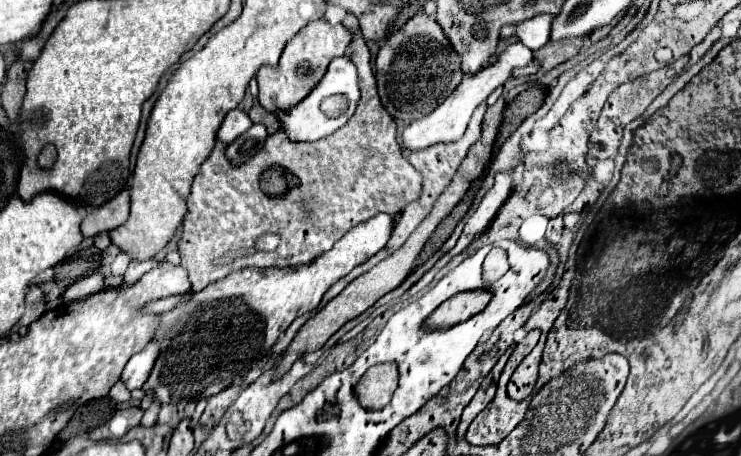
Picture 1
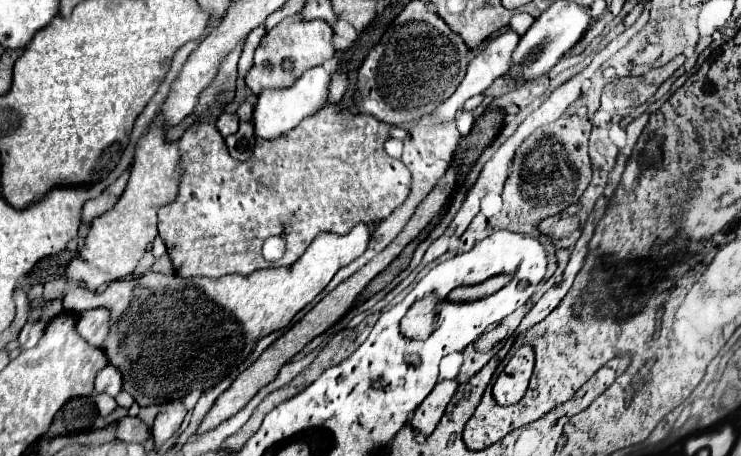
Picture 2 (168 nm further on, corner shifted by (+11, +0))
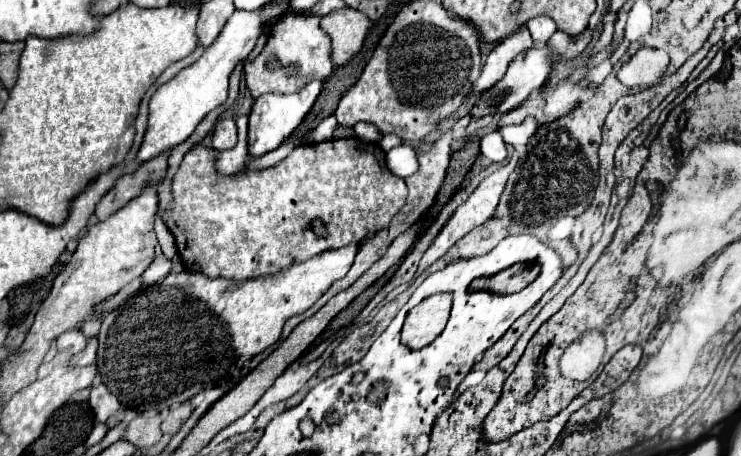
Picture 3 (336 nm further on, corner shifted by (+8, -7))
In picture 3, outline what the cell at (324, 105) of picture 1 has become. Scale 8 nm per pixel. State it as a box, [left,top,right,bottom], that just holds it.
[248,80,322,156]

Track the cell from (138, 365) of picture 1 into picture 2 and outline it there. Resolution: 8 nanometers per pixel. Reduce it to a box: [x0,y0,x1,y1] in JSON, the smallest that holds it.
[95,365,123,397]

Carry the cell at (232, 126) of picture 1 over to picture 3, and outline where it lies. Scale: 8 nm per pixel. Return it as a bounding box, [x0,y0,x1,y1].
[212,118,236,150]

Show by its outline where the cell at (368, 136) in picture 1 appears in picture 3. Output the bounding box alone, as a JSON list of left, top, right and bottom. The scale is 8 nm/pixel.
[162,138,408,280]

